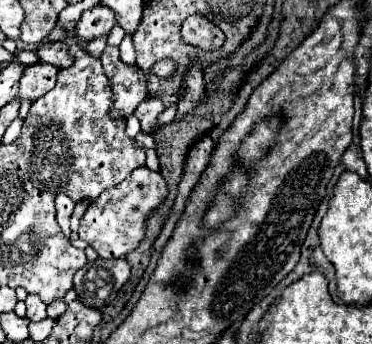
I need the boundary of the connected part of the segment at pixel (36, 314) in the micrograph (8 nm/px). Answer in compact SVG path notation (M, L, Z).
M29 295L25 299L25 305L27 305L27 319L29 321L43 321L47 317L45 303L37 295Z

